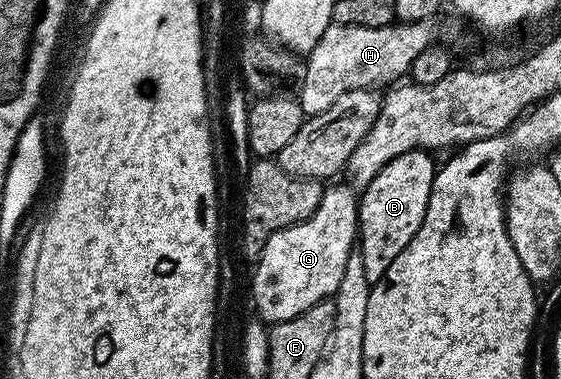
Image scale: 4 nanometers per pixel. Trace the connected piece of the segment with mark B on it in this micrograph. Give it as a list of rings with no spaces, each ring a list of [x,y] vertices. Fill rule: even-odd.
[[[412,148],[407,154],[399,154],[399,158],[391,158],[375,178],[360,193],[357,205],[357,231],[359,233],[359,251],[363,258],[363,271],[371,282],[383,278],[387,274],[387,266],[403,254],[407,242],[415,238],[419,226],[423,226],[423,218],[427,214],[427,202],[431,198],[431,186],[435,175],[435,163],[428,151]]]

